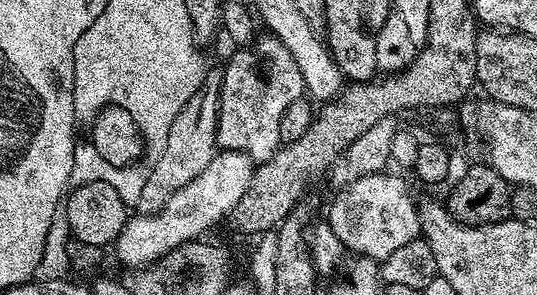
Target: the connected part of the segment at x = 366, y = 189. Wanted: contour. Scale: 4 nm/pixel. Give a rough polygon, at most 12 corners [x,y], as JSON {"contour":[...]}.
{"contour":[[385,171],[341,189],[330,229],[381,262],[422,235],[418,204]]}

